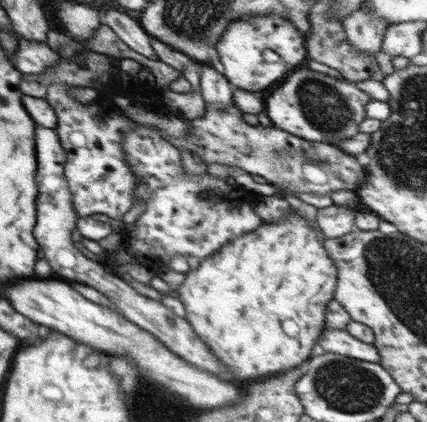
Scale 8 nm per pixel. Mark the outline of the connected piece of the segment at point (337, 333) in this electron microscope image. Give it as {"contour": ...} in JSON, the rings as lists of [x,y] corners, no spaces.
{"contour":[[[325,326],[318,344],[325,350],[325,353],[341,354],[357,361],[372,363],[381,362],[381,354],[374,344],[365,344],[357,340],[347,329],[329,329]]]}

